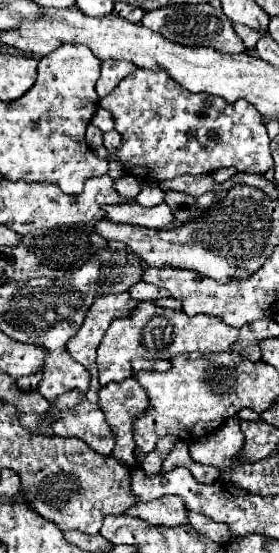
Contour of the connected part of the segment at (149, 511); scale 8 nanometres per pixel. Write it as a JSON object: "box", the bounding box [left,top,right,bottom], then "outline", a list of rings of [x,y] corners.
{"box":[128,496,190,528],"outline":[[[162,496],[162,498],[150,500],[150,502],[132,506],[128,510],[128,514],[142,518],[148,526],[176,528],[176,526],[188,526],[190,510],[178,496]]]}

